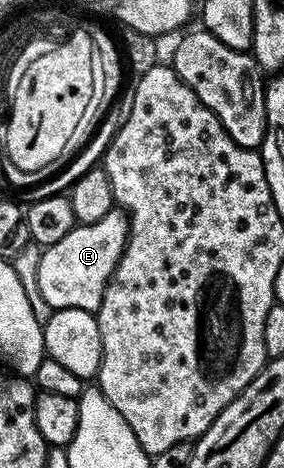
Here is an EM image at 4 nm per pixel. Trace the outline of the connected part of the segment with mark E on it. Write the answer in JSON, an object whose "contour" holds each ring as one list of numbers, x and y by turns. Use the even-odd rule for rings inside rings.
{"contour":[[115,210,104,214,100,222,78,224,60,242,49,245,40,258,38,281,40,294,51,310,75,308,97,313,104,290,126,249,130,221,125,212]]}

